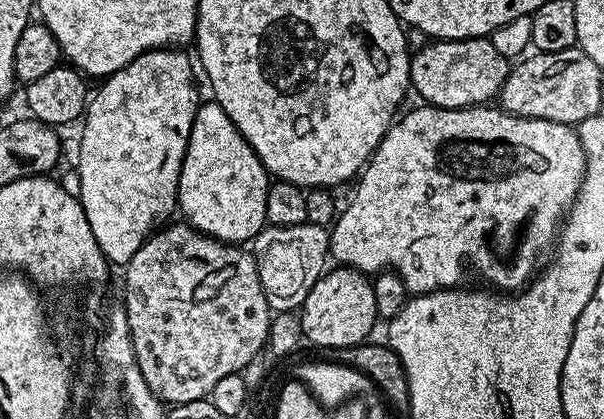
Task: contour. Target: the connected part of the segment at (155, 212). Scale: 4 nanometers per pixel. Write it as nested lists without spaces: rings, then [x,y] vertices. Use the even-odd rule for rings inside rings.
[[[156,47],[123,65],[102,82],[105,84],[98,91],[92,92],[80,124],[81,144],[77,147],[75,170],[81,182],[83,213],[87,213],[87,225],[91,225],[101,252],[110,264],[119,267],[129,263],[149,236],[170,218],[168,215],[178,210],[177,182],[199,106],[193,84],[195,63],[181,51],[184,50]]]

